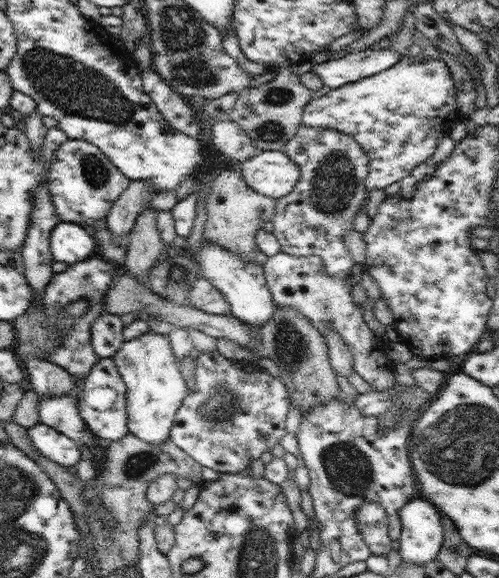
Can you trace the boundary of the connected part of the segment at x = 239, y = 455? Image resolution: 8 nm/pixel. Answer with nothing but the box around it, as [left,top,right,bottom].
[170,350,292,474]

